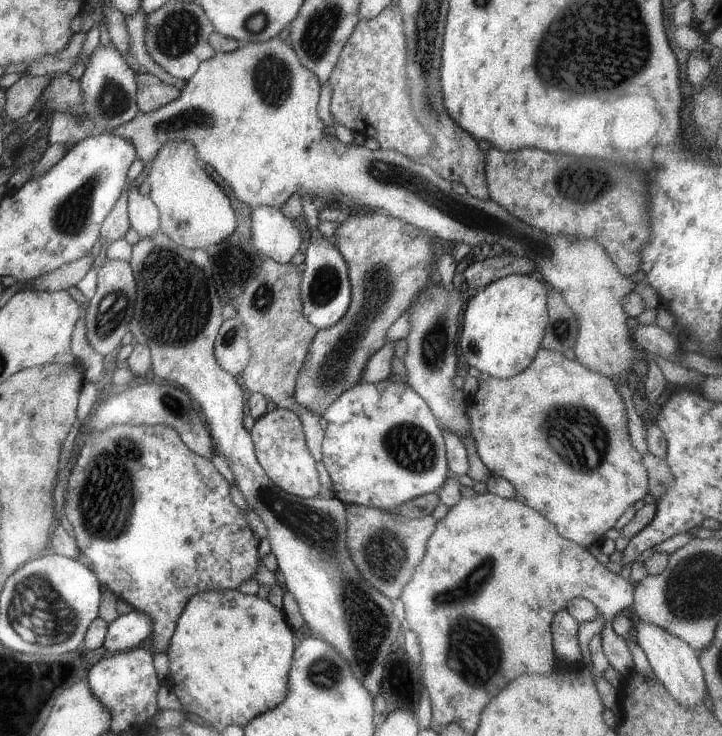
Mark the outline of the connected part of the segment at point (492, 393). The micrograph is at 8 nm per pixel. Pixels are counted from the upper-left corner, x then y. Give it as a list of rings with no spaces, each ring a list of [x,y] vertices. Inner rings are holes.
[[[540,348],[530,366],[512,378],[498,379],[490,376],[490,374],[482,373],[477,379],[478,392],[468,398],[466,414],[468,414],[468,420],[470,420],[469,434],[474,438],[478,457],[484,462],[484,466],[491,475],[510,480],[514,484],[514,488],[516,488],[515,499],[522,502],[522,504],[526,504],[526,506],[530,506],[530,508],[534,508],[534,510],[538,510],[544,518],[548,518],[552,524],[556,524],[558,534],[562,534],[563,538],[588,549],[602,537],[604,538],[606,532],[615,526],[624,512],[628,508],[634,507],[634,504],[638,500],[644,499],[649,492],[647,470],[642,464],[643,456],[631,444],[626,405],[612,378],[590,370],[588,366],[583,366],[576,359],[569,360],[563,353]]]

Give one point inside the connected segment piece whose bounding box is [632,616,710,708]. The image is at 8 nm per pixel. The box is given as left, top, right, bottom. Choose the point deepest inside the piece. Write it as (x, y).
(676, 666)

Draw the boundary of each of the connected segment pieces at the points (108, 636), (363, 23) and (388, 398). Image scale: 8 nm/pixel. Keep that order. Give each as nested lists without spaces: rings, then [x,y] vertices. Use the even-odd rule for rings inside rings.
[[[133,609],[109,622],[107,633],[100,638],[99,643],[106,648],[107,654],[132,649],[150,636],[152,623],[149,614]]]
[[[396,1],[386,6],[378,16],[359,20],[350,38],[346,40],[328,82],[333,87],[330,113],[334,122],[349,128],[350,132],[361,133],[366,138],[375,138],[380,143],[381,150],[392,150],[409,158],[422,158],[430,154],[434,140],[416,122],[410,110],[410,96],[408,96],[408,84],[406,84],[406,38],[402,28],[402,12]]]
[[[380,380],[342,392],[321,415],[328,426],[321,461],[332,478],[333,497],[342,503],[389,511],[428,493],[438,493],[451,476],[442,431],[430,406],[406,383]]]

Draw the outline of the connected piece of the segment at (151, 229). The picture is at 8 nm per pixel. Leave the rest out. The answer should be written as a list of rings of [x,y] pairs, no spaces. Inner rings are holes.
[[[130,182],[128,191],[128,220],[130,229],[136,230],[140,238],[150,238],[158,234],[160,227],[160,216],[158,208],[149,196],[142,196],[135,182]]]

